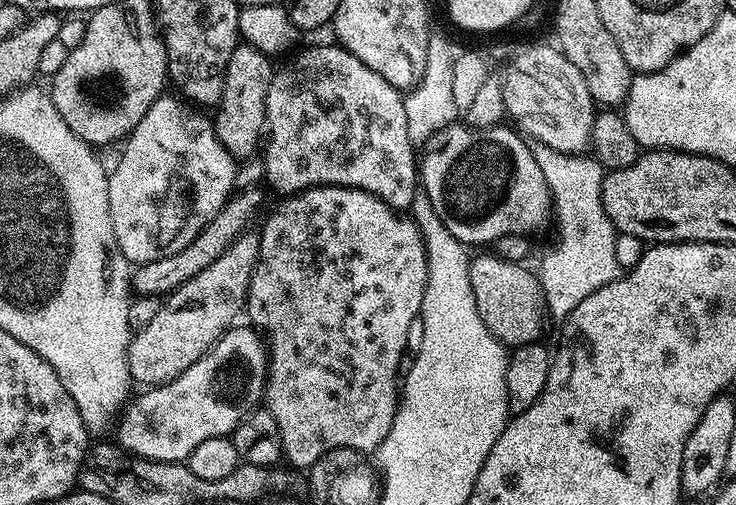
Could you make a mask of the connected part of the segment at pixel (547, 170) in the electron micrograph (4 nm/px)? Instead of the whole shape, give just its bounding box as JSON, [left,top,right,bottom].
[530,140,612,229]

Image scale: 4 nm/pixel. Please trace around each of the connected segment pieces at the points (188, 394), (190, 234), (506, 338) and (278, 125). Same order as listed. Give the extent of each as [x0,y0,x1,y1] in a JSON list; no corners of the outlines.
[[119,326,268,462],[108,94,238,265],[470,254,546,350],[262,43,418,210]]

